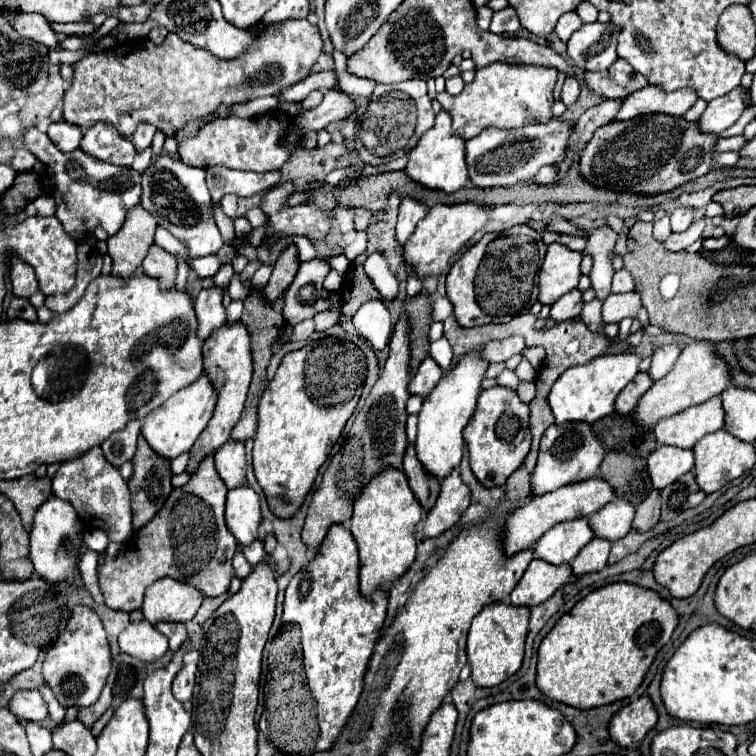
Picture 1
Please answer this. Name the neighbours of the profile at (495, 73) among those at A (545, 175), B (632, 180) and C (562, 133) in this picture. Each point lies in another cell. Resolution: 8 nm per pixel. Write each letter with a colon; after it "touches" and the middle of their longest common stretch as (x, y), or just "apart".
A: apart
B: apart
C: touches (510, 128)

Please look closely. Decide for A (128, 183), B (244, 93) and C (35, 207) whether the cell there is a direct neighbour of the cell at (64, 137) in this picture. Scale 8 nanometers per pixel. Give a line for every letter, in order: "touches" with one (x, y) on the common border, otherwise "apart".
A: touches (57, 147)
B: touches (73, 124)
C: apart

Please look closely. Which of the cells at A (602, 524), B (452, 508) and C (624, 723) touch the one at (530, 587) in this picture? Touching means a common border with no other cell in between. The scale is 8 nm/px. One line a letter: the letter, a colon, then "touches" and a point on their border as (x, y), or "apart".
A: apart
B: apart
C: apart

